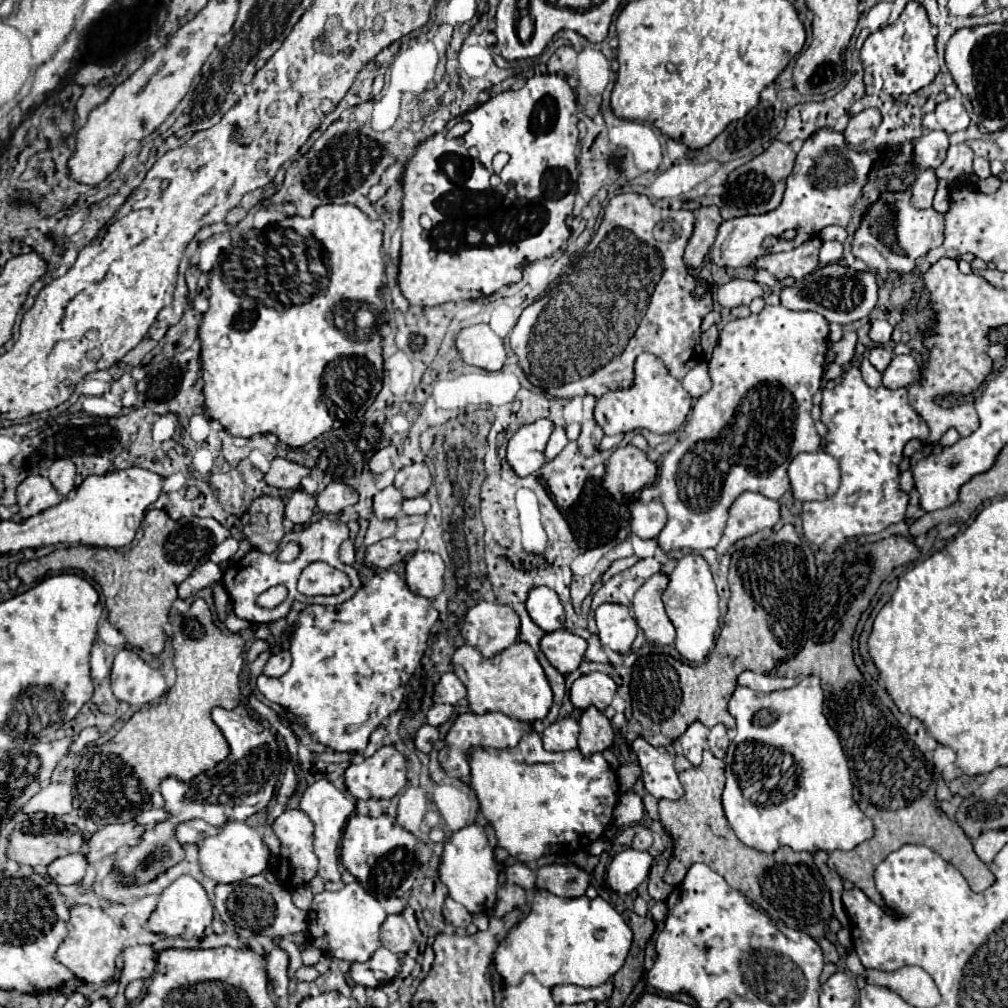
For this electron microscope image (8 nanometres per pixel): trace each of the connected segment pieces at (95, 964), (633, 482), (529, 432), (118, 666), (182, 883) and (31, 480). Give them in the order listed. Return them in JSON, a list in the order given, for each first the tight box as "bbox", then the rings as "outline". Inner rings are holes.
[{"bbox":[56,905,124,985],"outline":[[[76,905],[70,909],[68,937],[58,947],[56,959],[66,965],[80,981],[88,985],[104,985],[116,975],[116,957],[122,953],[122,949],[124,939],[120,935],[120,927],[110,915],[90,905]]]},{"bbox":[604,445,656,497],"outline":[[[634,445],[618,447],[610,459],[606,461],[604,489],[612,497],[626,497],[642,491],[646,485],[654,483],[656,465],[648,459],[648,455]]]},{"bbox":[506,419,554,477],"outline":[[[540,419],[520,427],[512,435],[506,449],[506,463],[514,469],[518,477],[528,477],[546,463],[544,447],[552,431],[554,425],[548,419]]]},{"bbox":[110,649,168,707],"outline":[[[130,649],[116,655],[110,679],[114,695],[138,707],[158,701],[168,691],[166,675],[154,667],[141,667],[141,657]]]},{"bbox":[148,875,212,937],"outline":[[[190,875],[178,877],[168,889],[162,891],[158,907],[152,911],[148,919],[148,929],[158,935],[170,935],[170,937],[202,937],[206,927],[212,923],[212,905],[204,891],[204,887]]]},{"bbox":[18,475,62,519],"outline":[[[30,475],[18,485],[18,507],[20,517],[28,519],[32,515],[38,515],[54,505],[58,505],[62,497],[58,491],[54,491],[48,477],[42,475]]]}]

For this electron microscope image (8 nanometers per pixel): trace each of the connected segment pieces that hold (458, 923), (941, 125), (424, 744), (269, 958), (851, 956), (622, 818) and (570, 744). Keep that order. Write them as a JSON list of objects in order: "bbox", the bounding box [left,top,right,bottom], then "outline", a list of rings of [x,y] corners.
[{"bbox":[442,897,472,929],"outline":[[[446,897],[446,903],[444,903],[444,911],[442,913],[444,913],[444,919],[448,923],[452,923],[454,927],[464,927],[466,929],[472,923],[472,915],[466,911],[466,907],[460,905],[460,903],[456,903],[450,897]]]},{"bbox":[930,97,970,135],"outline":[[[950,97],[948,101],[938,103],[930,115],[934,115],[934,121],[936,121],[934,129],[942,129],[950,135],[966,129],[970,123],[970,117],[968,117],[960,97]]]},{"bbox":[414,725,438,753],"outline":[[[422,725],[414,737],[416,749],[430,753],[430,749],[434,747],[434,743],[438,741],[438,729],[432,725]]]},{"bbox":[266,947,288,997],"outline":[[[278,947],[268,951],[266,953],[266,971],[268,971],[268,977],[270,977],[270,983],[272,983],[272,989],[278,997],[284,997],[288,993],[288,953]]]},{"bbox":[846,949,866,975],"outline":[[[854,949],[848,951],[848,955],[846,955],[846,965],[848,965],[848,969],[850,969],[854,975],[864,975],[866,972],[866,969],[862,967],[862,963],[860,963],[860,959],[858,959],[858,955],[856,955]]]},{"bbox":[614,791,644,827],"outline":[[[626,791],[618,799],[618,807],[614,809],[614,825],[622,827],[624,823],[638,823],[644,817],[642,797],[634,791]]]},{"bbox":[542,717,578,751],"outline":[[[564,717],[548,725],[542,733],[546,751],[570,751],[578,747],[578,723],[572,717]]]}]

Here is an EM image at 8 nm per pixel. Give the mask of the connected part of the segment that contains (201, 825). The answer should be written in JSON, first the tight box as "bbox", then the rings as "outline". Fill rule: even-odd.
{"bbox":[174,819,220,843],"outline":[[[190,819],[186,823],[178,823],[178,827],[174,827],[174,835],[178,839],[178,843],[200,843],[202,839],[216,835],[220,829],[212,827],[210,823],[202,821],[202,819]]]}

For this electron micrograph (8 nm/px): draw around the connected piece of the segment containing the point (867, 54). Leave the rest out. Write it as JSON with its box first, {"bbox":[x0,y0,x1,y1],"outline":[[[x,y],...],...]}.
{"bbox":[860,1,940,97],"outline":[[[916,1],[906,3],[904,11],[892,25],[882,27],[880,31],[872,33],[864,41],[860,59],[864,67],[864,85],[880,83],[882,85],[880,89],[892,97],[910,95],[930,85],[940,69],[938,69],[938,55],[936,55],[932,25],[928,21],[926,9]]]}

